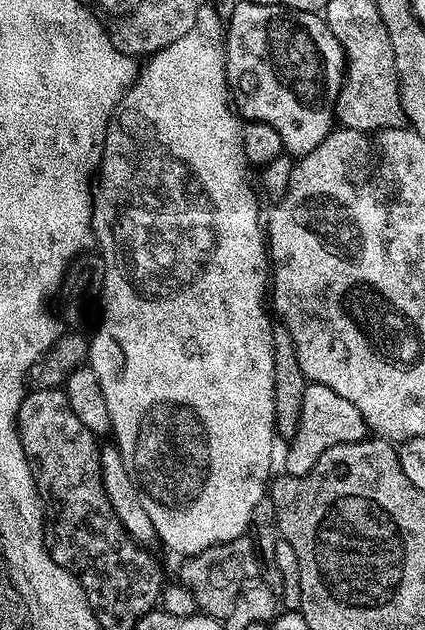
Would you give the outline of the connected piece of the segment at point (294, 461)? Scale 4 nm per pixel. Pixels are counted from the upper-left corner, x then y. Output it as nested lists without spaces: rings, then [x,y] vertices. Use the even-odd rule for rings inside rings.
[[[309,383],[304,388],[304,400],[300,404],[298,427],[294,437],[289,439],[286,450],[285,473],[291,478],[304,476],[328,448],[336,444],[352,444],[367,437],[368,427],[364,416],[360,416],[354,404],[344,400],[344,396],[332,392],[332,388],[324,388],[324,384]]]

